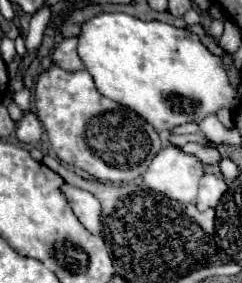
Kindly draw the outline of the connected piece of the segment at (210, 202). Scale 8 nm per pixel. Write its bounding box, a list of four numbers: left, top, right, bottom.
[196,174,226,212]

